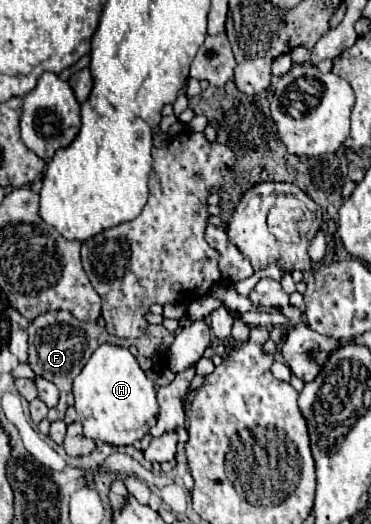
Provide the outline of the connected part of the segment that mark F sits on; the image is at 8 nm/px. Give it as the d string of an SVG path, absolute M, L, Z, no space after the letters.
M50 311L50 313L44 313L40 317L36 317L30 327L28 327L28 333L30 333L30 339L28 339L28 365L32 367L32 371L36 375L42 375L44 379L52 381L58 389L60 389L60 399L58 399L58 405L52 407L46 415L46 419L42 419L38 423L38 429L40 433L48 435L48 427L52 421L56 419L64 419L64 411L66 407L74 405L74 397L72 397L72 379L74 375L78 375L82 371L82 365L86 365L90 353L94 347L98 347L100 343L114 343L114 345L120 345L120 339L106 333L106 329L98 327L98 325L82 325L78 329L78 319L74 319L70 313L66 311Z

